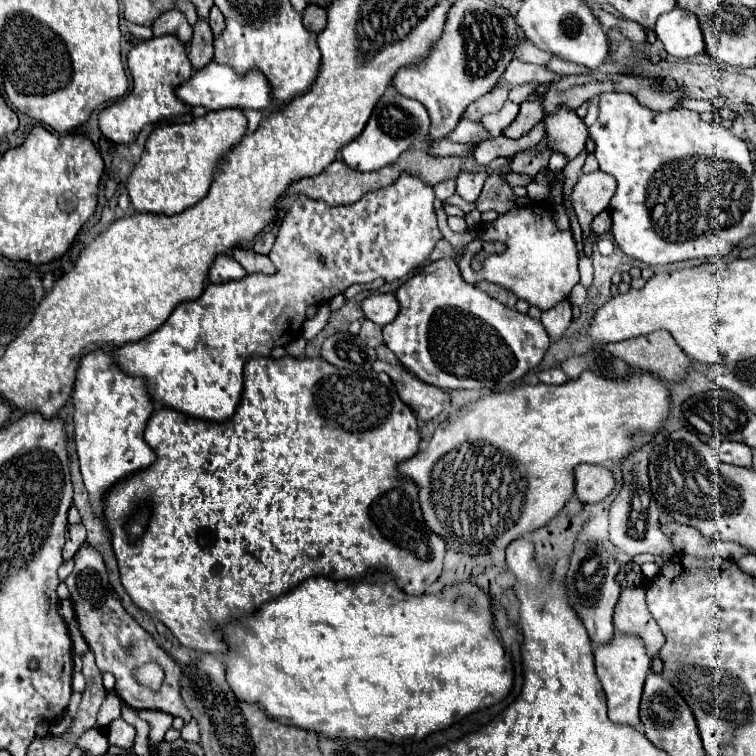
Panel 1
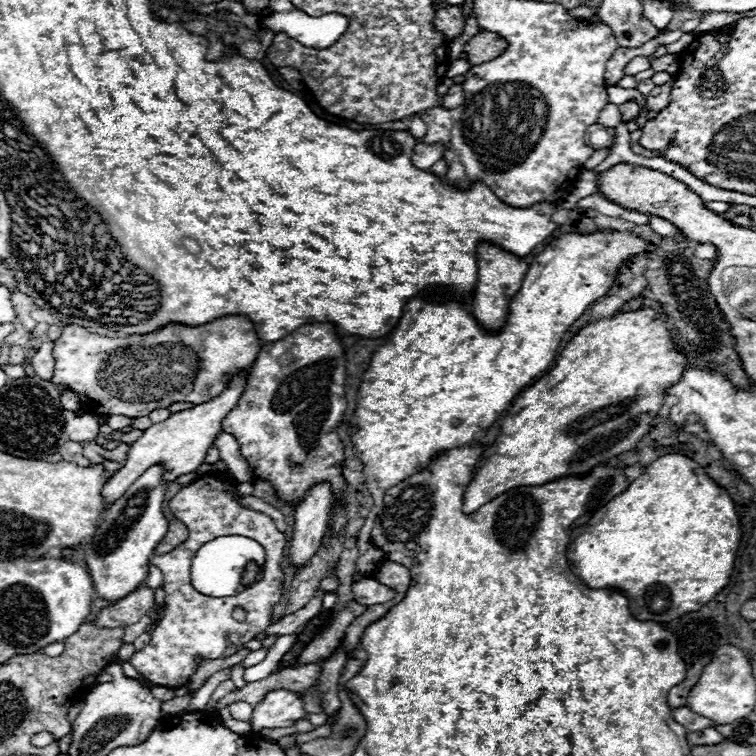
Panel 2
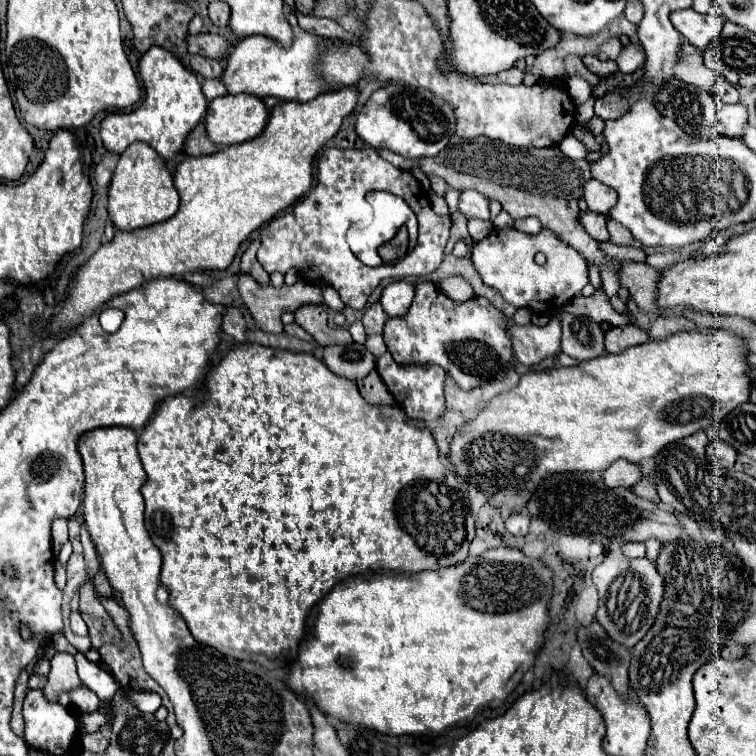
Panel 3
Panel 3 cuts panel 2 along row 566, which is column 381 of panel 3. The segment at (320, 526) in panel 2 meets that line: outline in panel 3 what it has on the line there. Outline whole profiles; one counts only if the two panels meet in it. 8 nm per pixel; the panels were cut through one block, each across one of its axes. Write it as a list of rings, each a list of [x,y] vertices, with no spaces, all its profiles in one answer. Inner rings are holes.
[[[404,280],[390,282],[382,292],[382,306],[388,316],[404,316],[414,300],[414,284],[408,284]]]

